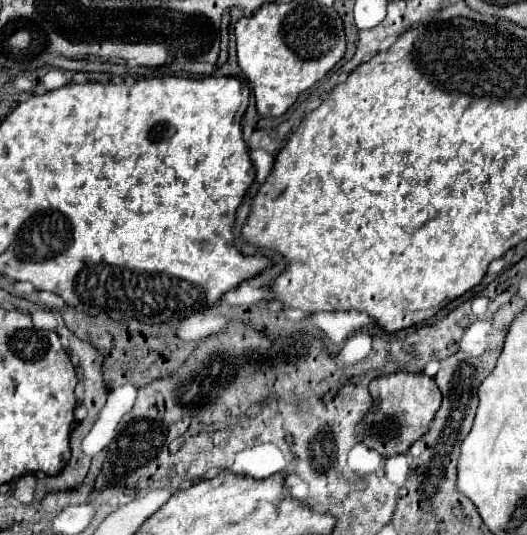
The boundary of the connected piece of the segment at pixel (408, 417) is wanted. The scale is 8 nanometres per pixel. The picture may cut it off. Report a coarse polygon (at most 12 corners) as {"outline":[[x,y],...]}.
{"outline":[[432,377],[372,379],[360,441],[406,453],[440,407]]}

